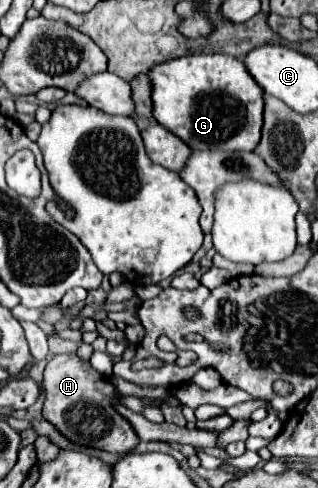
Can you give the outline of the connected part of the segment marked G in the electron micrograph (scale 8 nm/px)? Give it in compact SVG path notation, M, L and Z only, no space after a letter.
M194 54L166 60L148 70L154 120L182 138L192 150L250 152L260 142L262 88L246 74L240 60L224 54Z

